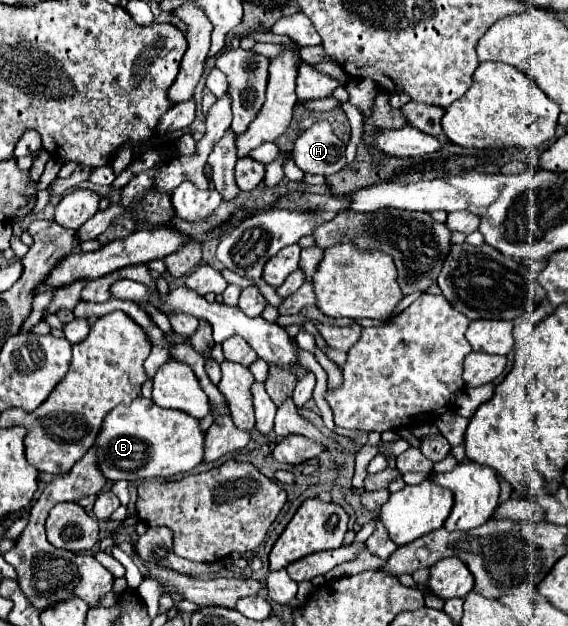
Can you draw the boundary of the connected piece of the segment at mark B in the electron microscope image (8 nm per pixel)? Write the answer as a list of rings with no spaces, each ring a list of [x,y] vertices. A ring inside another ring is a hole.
[[[137,397],[131,405],[119,405],[109,411],[103,419],[103,427],[95,439],[97,443],[97,465],[107,481],[135,481],[135,479],[157,479],[173,477],[179,473],[189,473],[203,461],[203,441],[205,435],[199,429],[199,421],[183,411],[161,409],[151,399]]]

